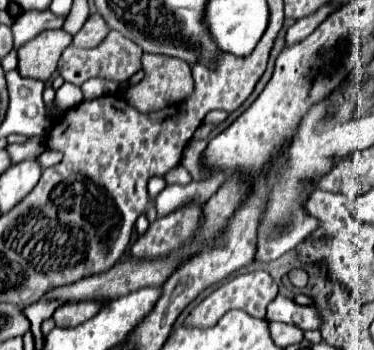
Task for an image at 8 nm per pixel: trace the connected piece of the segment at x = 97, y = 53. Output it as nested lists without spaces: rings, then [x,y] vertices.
[[[112,30],[106,36],[106,40],[92,50],[80,50],[74,46],[66,48],[58,62],[58,72],[66,82],[76,84],[76,86],[82,86],[90,78],[106,78],[106,80],[114,80],[114,82],[126,82],[142,68],[140,58],[142,58],[142,48],[136,46],[132,40],[124,38],[120,32]]]

